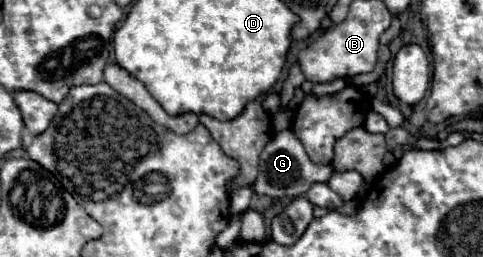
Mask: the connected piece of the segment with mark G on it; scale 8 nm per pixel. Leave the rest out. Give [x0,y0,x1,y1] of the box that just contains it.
[252,129,332,199]

